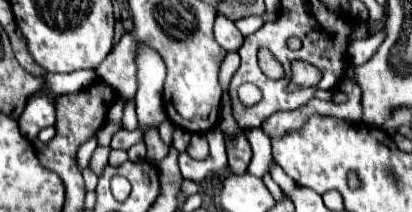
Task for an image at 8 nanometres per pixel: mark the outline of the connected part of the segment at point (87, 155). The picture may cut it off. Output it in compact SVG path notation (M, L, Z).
M94 134L86 144L80 146L80 152L78 152L78 166L80 166L80 170L84 170L84 168L88 166L90 158L92 158L92 152L96 150L96 146L98 146L98 142L96 142L96 134Z

